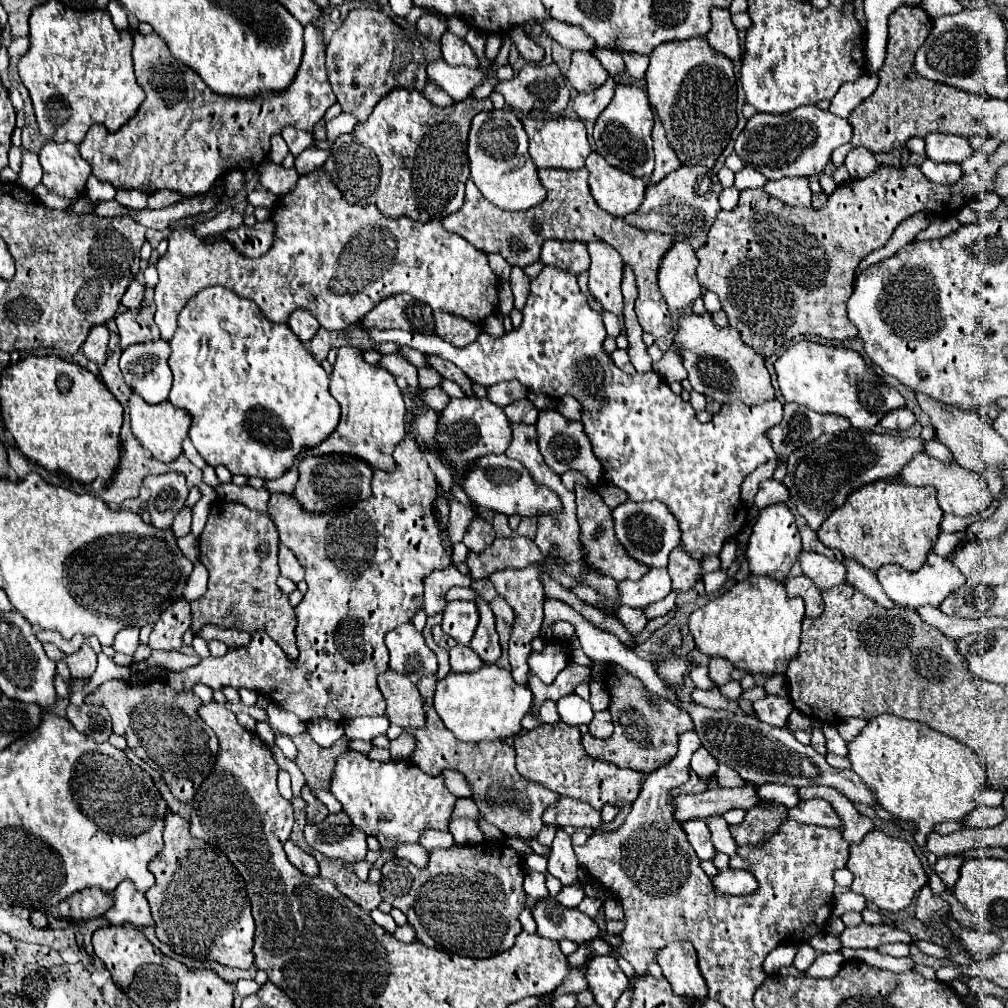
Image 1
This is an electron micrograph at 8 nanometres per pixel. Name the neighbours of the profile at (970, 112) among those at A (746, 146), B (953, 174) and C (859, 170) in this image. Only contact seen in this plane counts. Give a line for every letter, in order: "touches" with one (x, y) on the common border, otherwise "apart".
A: touches (844, 143)
B: apart
C: touches (855, 148)

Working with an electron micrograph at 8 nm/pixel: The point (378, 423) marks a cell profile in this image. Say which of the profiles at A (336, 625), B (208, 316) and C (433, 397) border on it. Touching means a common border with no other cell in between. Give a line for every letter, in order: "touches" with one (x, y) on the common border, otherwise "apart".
A: touches (393, 459)
B: touches (334, 429)
C: apart

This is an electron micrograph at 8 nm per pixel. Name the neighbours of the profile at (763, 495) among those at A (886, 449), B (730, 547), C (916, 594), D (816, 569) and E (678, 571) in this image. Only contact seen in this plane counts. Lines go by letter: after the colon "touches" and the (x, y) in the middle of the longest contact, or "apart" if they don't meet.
A: touches (787, 489)
B: apart
C: apart
D: apart
E: apart

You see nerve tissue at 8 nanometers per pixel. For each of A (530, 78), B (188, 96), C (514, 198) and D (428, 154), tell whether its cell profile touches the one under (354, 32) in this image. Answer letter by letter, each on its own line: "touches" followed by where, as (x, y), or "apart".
A: apart
B: touches (325, 66)
C: apart
D: touches (386, 95)

